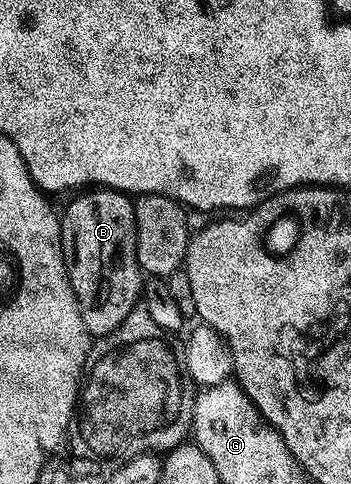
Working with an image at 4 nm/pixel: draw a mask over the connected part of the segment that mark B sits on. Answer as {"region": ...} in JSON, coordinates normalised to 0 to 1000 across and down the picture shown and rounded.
{"region":[[[242,393],[208,409],[185,438],[179,430],[174,446],[174,523],[185,529],[185,556],[231,643],[236,674],[248,674],[256,696],[274,698],[339,676],[350,657],[393,634],[407,603],[407,564],[390,539],[379,413],[353,397],[319,393]]]}

